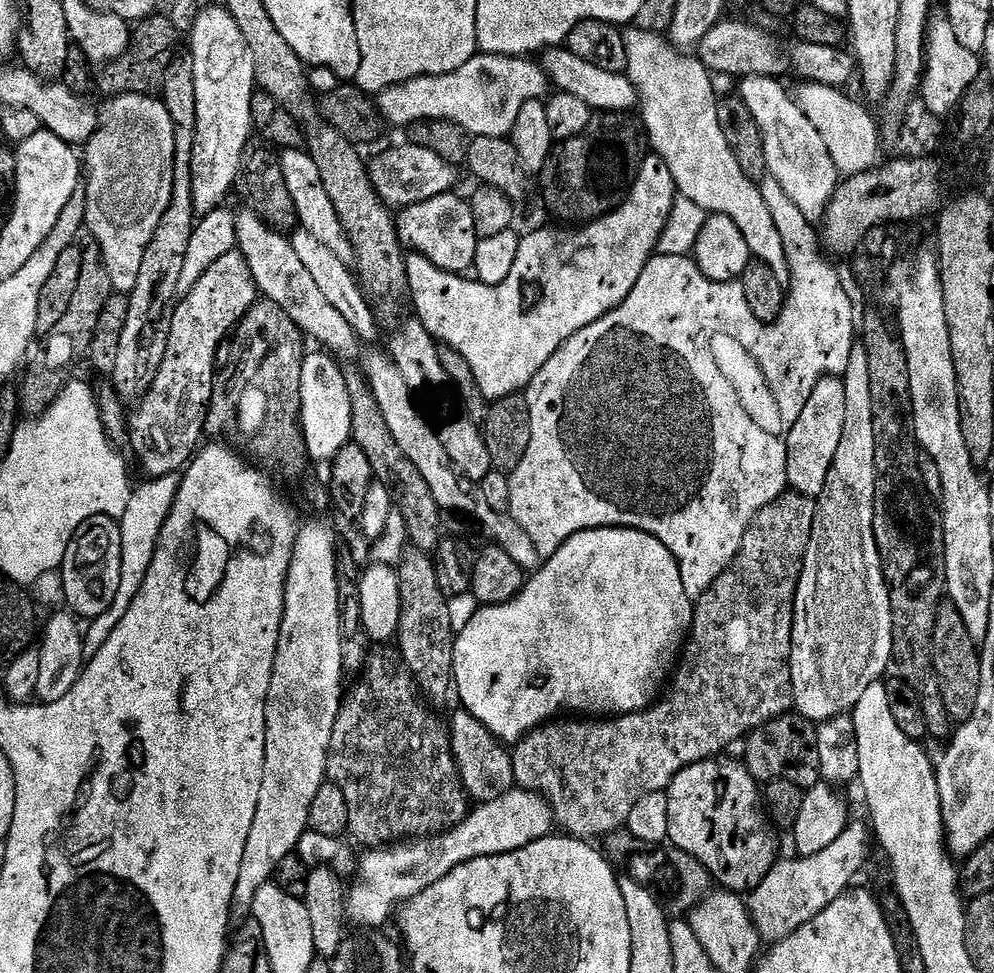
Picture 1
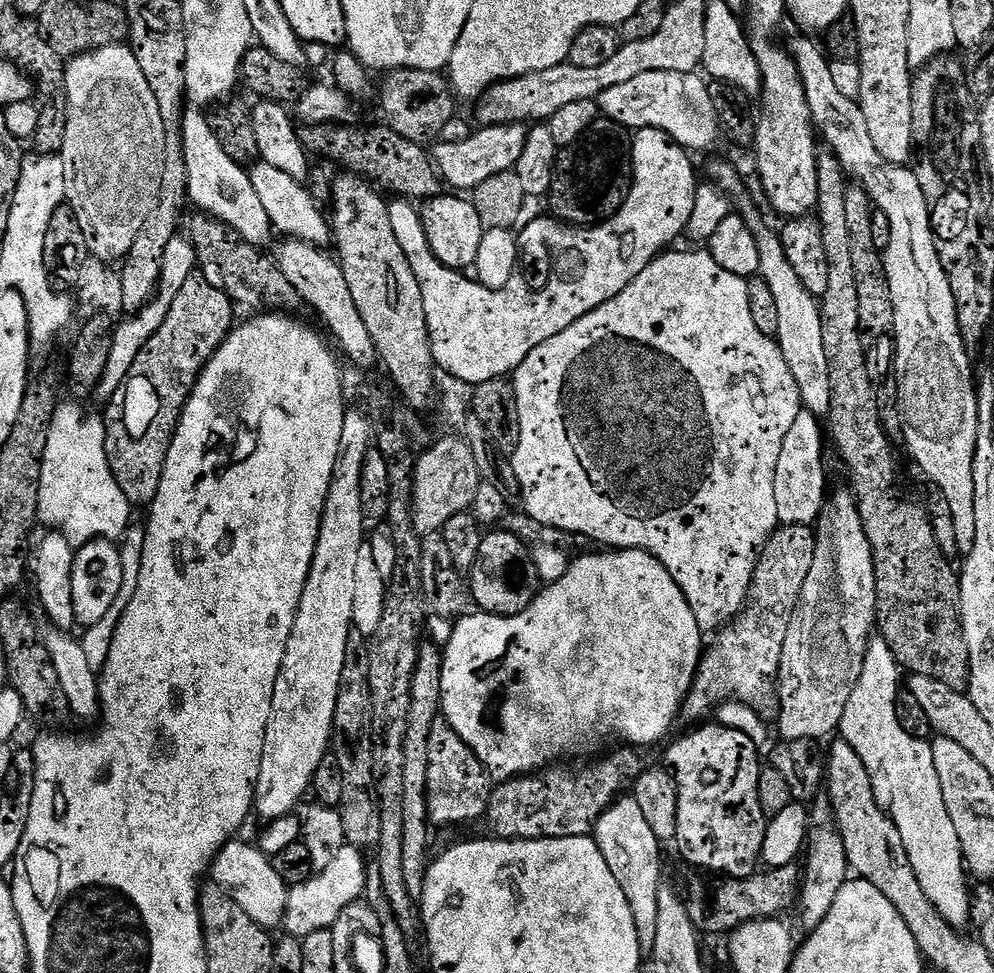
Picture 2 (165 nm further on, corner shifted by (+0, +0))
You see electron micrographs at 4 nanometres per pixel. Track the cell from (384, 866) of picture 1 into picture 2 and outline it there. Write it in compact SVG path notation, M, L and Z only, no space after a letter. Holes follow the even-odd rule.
M345 846L342 850L338 850L338 858L334 858L334 862L330 862L330 866L326 866L326 870L316 872L305 884L295 885L288 893L288 905L284 911L282 925L283 931L289 937L303 938L313 934L314 931L331 929L332 923L340 917L342 910L346 910L346 906L350 906L365 895L369 869L364 868L364 856L365 853L361 849Z

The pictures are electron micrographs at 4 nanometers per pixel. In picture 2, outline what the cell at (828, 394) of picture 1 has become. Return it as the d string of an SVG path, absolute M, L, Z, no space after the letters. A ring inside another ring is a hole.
M802 410L790 426L775 467L774 500L781 525L813 525L826 503L824 474L824 428L813 412Z

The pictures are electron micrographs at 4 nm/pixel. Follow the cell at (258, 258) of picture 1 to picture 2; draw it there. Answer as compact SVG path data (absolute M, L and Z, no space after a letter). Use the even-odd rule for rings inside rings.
M188 110L182 117L186 172L189 174L188 199L200 207L197 209L201 213L220 220L226 227L233 228L243 240L263 249L264 243L274 236L274 229L258 199L258 190L254 190L254 182L245 165L234 161L222 150L216 129L212 127L209 117L200 112L203 111Z

